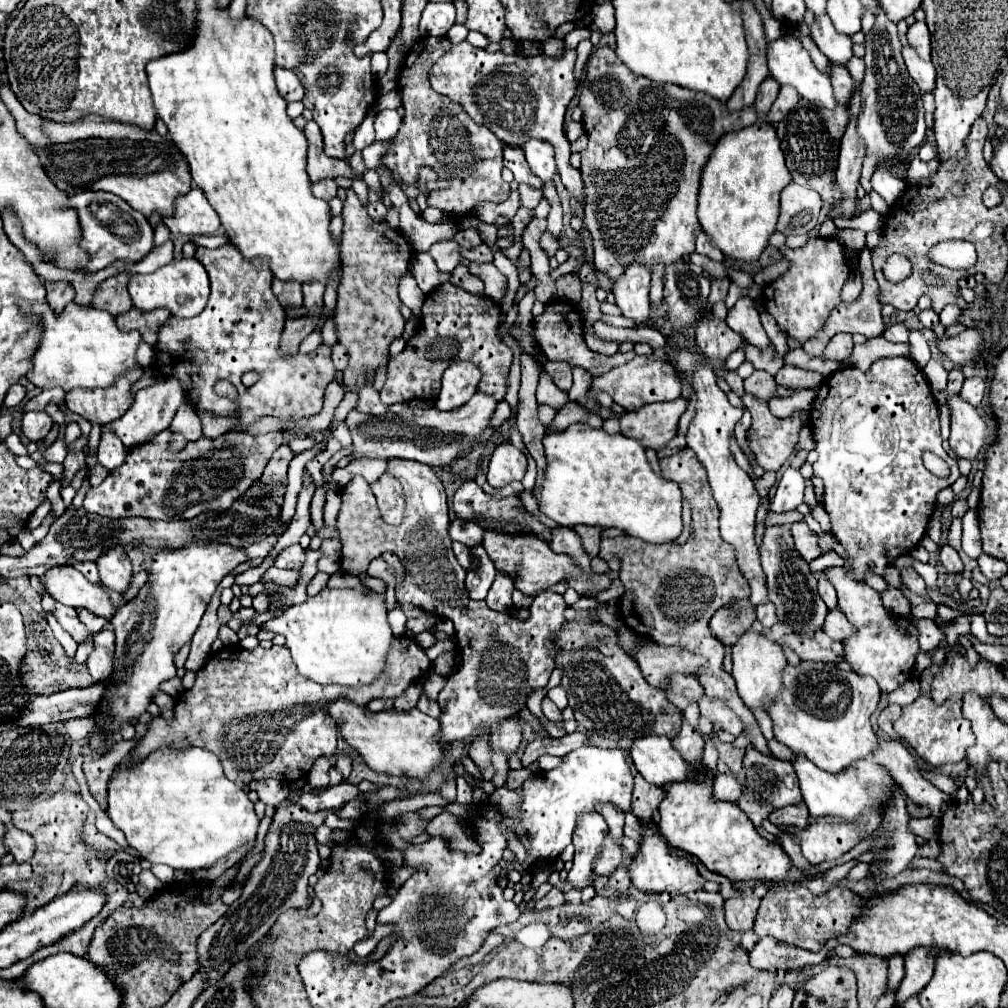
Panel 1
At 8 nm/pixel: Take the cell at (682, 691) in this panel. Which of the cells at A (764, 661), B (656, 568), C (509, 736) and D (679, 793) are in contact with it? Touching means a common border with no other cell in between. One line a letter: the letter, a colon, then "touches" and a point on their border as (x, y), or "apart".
A: apart
B: touches (700, 683)
C: apart
D: apart

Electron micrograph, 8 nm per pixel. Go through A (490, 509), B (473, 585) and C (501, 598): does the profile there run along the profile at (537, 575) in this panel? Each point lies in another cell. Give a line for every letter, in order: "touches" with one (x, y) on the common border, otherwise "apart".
A: touches (517, 531)
B: touches (489, 556)
C: touches (510, 575)

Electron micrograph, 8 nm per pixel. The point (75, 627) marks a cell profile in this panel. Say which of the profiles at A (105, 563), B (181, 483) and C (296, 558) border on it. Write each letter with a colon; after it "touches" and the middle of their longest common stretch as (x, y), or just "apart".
A: apart
B: apart
C: apart

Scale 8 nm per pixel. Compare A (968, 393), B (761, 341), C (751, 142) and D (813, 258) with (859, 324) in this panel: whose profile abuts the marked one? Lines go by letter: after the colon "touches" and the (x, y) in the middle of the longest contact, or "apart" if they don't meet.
A: apart
B: apart
C: apart
D: touches (824, 326)

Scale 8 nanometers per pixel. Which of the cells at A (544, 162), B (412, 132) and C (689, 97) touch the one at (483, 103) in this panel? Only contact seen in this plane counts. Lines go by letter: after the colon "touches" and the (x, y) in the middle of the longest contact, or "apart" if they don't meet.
A: touches (550, 147)
B: touches (458, 102)
C: touches (582, 186)

